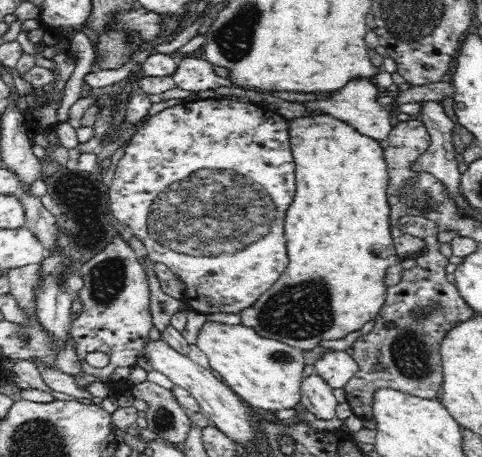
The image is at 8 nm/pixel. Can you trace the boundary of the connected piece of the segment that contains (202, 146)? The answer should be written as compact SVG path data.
M192 97L180 104L166 108L150 116L133 134L127 143L124 156L115 168L115 177L109 191L113 216L122 225L129 227L131 235L141 241L147 251L147 260L161 262L185 285L181 300L193 312L203 315L227 313L240 315L259 300L287 268L289 258L284 236L285 216L296 194L296 164L290 147L290 125L287 119L273 108L265 109L257 103L244 104L222 99Z

